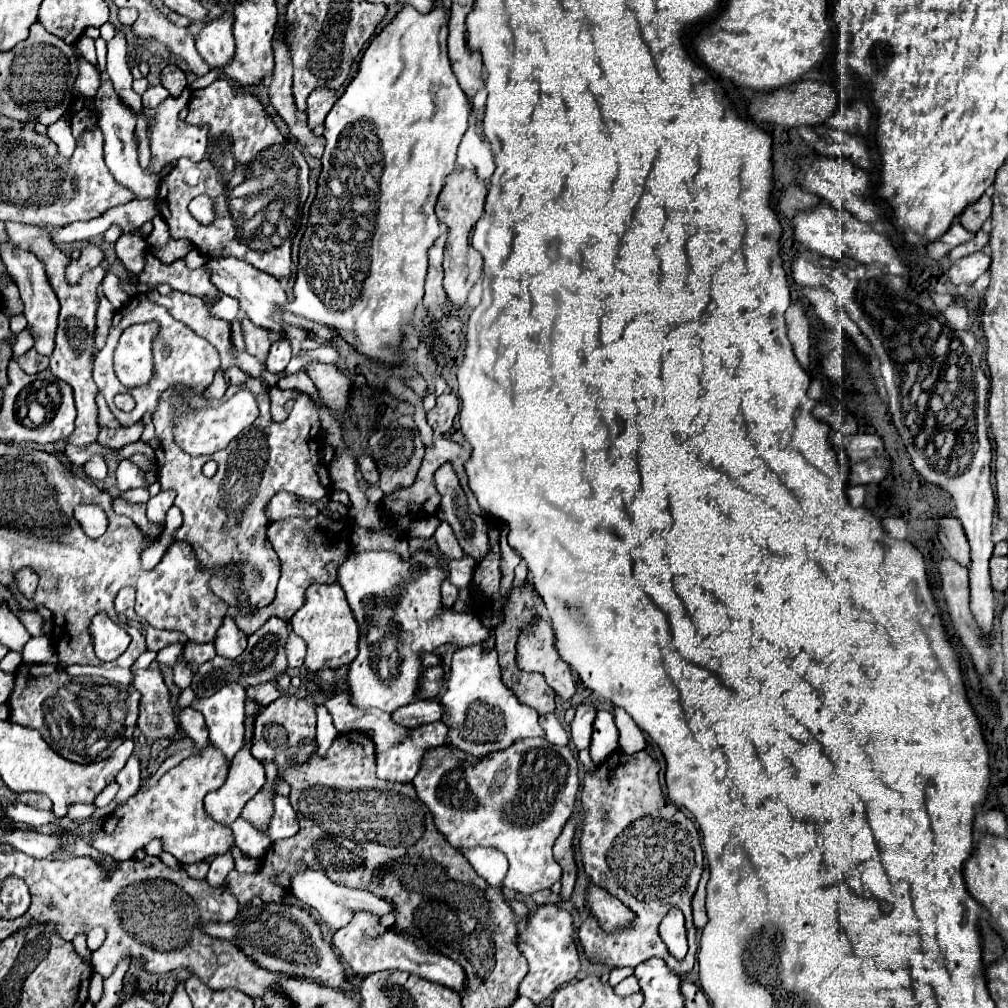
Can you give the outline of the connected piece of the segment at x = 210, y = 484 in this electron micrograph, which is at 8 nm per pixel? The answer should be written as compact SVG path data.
M254 378L241 386L228 386L225 395L221 398L221 403L227 401L232 395L238 392L242 387L260 388L256 401L258 401L258 409L260 415L258 419L252 423L252 427L244 429L244 433L240 433L240 437L236 437L236 441L232 441L232 445L228 445L228 449L222 449L220 453L214 453L212 459L218 459L218 473L214 477L204 477L202 475L202 465L210 459L208 455L202 457L192 457L188 453L184 453L182 449L176 445L172 429L168 429L168 417L172 417L172 409L168 409L168 400L172 396L173 388L167 389L162 393L162 397L158 399L158 405L152 413L152 421L156 427L155 442L149 443L152 447L156 459L158 459L158 475L160 475L160 485L162 489L174 489L176 501L174 505L180 507L182 515L184 515L184 523L176 533L178 541L186 541L188 545L192 545L194 549L194 557L200 563L200 567L212 575L218 573L218 569L222 569L224 565L232 565L242 563L242 589L232 589L228 579L210 579L210 589L212 593L216 593L224 603L238 607L240 611L250 609L250 611L258 611L266 605L270 605L276 597L276 585L280 579L280 561L272 549L272 545L268 543L266 537L266 529L270 527L270 517L266 515L266 507L270 503L270 499L280 493L294 493L296 497L310 497L312 501L322 499L324 495L328 495L330 491L330 475L328 475L328 467L324 465L322 457L320 457L320 443L322 443L322 425L320 425L320 417L318 411L314 409L312 401L308 395L298 393L294 399L294 407L288 415L288 419L284 423L274 423L270 417L270 385L260 381L259 385L254 384Z

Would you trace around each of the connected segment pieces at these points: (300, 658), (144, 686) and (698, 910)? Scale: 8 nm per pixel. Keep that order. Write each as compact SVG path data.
M288 621L288 641L286 641L286 657L288 657L288 667L302 667L304 665L304 641L300 637L296 637L296 633L292 631L290 627L290 621Z
M138 669L134 673L134 687L142 693L138 727L148 739L148 745L162 735L174 739L180 737L182 729L176 725L176 717L170 705L170 691L164 683L164 675L158 669Z
M708 869L702 873L702 879L698 883L698 889L692 897L692 913L694 913L694 925L696 929L702 929L708 921L706 917L706 907L704 907L704 899L706 899L706 881L708 881Z

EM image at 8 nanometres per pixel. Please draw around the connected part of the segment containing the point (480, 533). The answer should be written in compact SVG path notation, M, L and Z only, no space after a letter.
M442 465L436 471L436 489L442 495L438 519L450 523L464 553L480 563L490 553L488 523L468 509L466 495L450 465Z

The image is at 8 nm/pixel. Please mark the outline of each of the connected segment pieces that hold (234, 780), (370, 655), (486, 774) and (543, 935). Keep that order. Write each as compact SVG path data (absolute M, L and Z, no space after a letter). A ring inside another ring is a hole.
M244 742L244 746L230 763L226 783L220 789L206 795L206 813L218 823L232 825L232 821L240 815L244 803L260 791L264 781L266 775L262 763L250 755L250 750Z
M364 551L348 555L338 567L338 583L342 585L360 627L360 651L348 671L354 705L362 705L362 709L378 707L386 713L408 705L416 697L422 673L420 653L430 653L446 643L474 645L476 641L484 641L484 637L488 637L488 629L480 623L478 617L442 609L440 581L444 581L444 577L446 571L436 567L436 559L430 553L416 553L408 561L402 561L396 553L390 551Z
M528 739L518 741L504 753L494 753L484 761L476 761L466 753L456 753L456 749L442 745L442 749L432 749L424 755L424 763L414 779L414 785L420 801L432 813L438 831L452 847L460 849L482 845L496 847L506 853L510 869L502 887L522 895L532 895L542 889L550 889L550 885L560 879L562 869L552 857L552 845L574 813L578 793L578 763L568 747L552 745L546 739Z
M538 905L530 915L526 917L526 929L516 935L516 945L520 953L528 961L528 973L518 985L518 993L532 999L536 1005L540 1005L546 997L550 997L558 985L572 981L574 975L580 971L580 959L574 945L574 925L572 915L558 907L558 905Z

